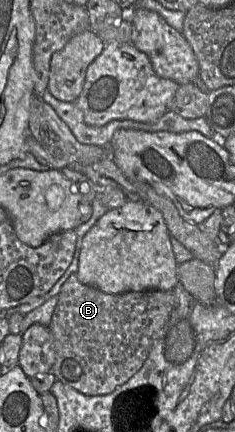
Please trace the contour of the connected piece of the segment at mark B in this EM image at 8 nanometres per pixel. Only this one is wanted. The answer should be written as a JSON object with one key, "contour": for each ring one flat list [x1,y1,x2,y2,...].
{"contour":[[72,274,60,289,49,326,55,347,51,373,88,396,112,393,142,367,170,317,173,304,173,290,108,294,82,284]]}

